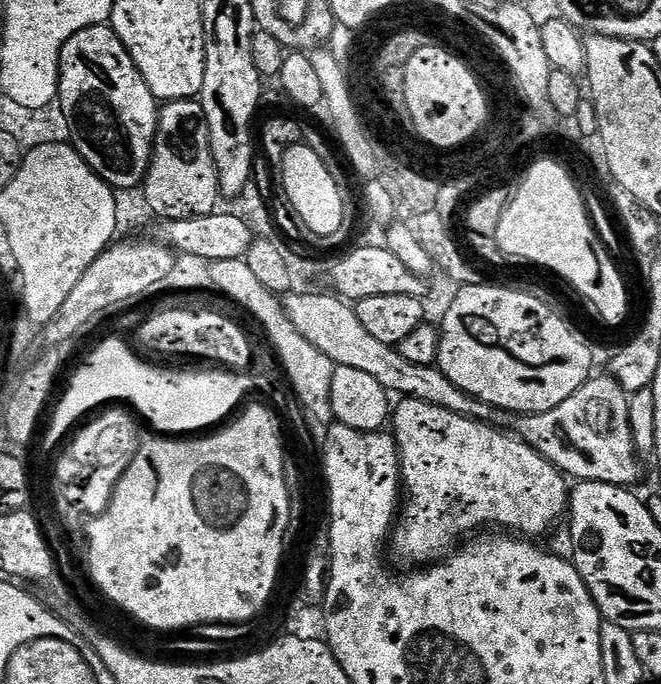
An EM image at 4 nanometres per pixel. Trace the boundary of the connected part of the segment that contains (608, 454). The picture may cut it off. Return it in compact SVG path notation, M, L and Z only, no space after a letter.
M605 374L590 378L562 406L554 406L549 412L537 412L535 414L520 414L515 417L515 435L525 444L542 454L555 468L563 472L565 477L573 481L593 480L594 482L606 482L619 488L631 489L644 476L644 464L641 453L636 450L632 423L630 422L629 393L616 381L615 376Z

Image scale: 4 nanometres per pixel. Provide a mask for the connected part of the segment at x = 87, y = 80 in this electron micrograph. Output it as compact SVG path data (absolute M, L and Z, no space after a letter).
M108 24L78 30L78 34L66 42L60 55L58 108L64 111L64 120L72 131L72 147L114 190L139 189L143 185L152 162L152 146L156 142L158 101L134 66L126 46L122 46L118 34Z

